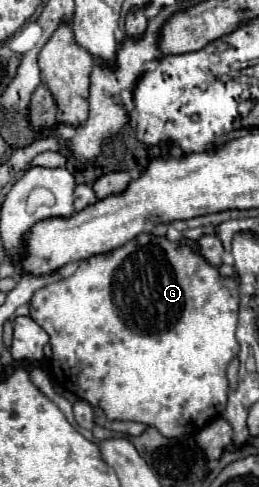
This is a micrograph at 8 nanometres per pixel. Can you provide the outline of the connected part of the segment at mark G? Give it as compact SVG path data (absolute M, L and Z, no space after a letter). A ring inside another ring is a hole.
M140 234L138 238L130 240L128 244L106 252L92 256L88 260L82 260L78 270L62 278L38 292L34 292L30 300L30 318L46 330L50 336L50 346L52 346L52 378L58 382L64 390L76 394L78 398L90 402L92 406L100 406L108 420L136 420L144 422L146 426L156 426L166 438L180 438L184 434L196 434L202 430L208 420L220 416L226 396L228 396L228 380L226 380L226 366L228 362L238 354L240 346L236 340L236 322L238 322L238 302L240 302L240 292L238 292L238 282L234 278L222 278L218 268L208 264L204 256L196 254L190 246L170 242L164 236L152 236L152 234Z

